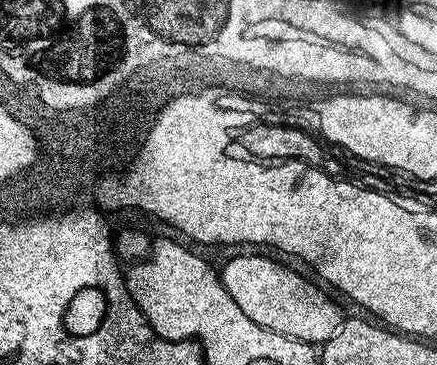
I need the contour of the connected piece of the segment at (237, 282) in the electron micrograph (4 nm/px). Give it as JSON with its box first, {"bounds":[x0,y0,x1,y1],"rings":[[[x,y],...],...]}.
{"bounds":[221,253,345,342],"rings":[[[251,253],[248,257],[235,257],[227,266],[222,266],[221,276],[225,291],[233,295],[233,303],[237,303],[253,323],[277,331],[292,342],[333,339],[343,327],[345,313],[340,302],[318,284],[307,285],[310,277],[298,273],[290,264],[282,265],[271,257]]]}

